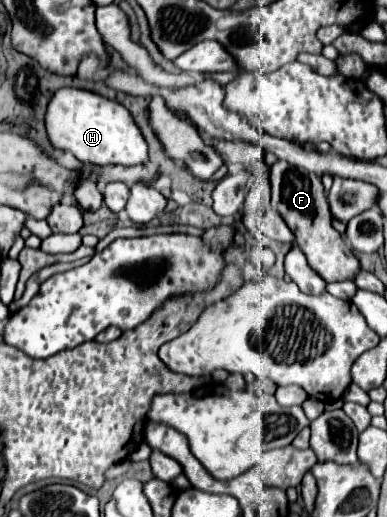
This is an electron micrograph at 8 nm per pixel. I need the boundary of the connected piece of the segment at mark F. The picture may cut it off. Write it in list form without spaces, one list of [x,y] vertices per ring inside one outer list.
[[[278,160],[270,166],[268,182],[272,188],[272,198],[278,214],[284,218],[286,226],[296,236],[296,244],[306,254],[308,264],[326,280],[326,282],[338,282],[338,280],[352,280],[354,274],[360,270],[360,264],[352,250],[346,246],[342,236],[332,228],[330,224],[330,210],[328,200],[322,190],[320,178],[314,178],[314,174],[306,174],[306,170],[298,170],[296,166],[290,166],[288,162]]]

